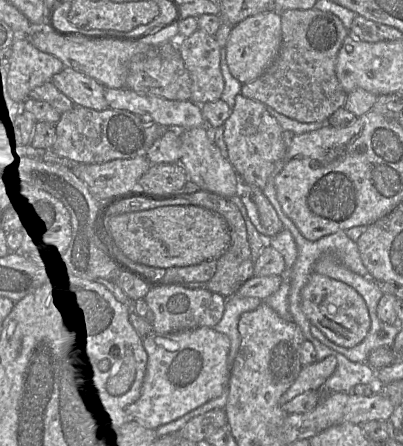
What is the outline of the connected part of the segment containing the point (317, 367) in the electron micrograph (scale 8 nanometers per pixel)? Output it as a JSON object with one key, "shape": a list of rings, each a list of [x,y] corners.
{"shape":[[[333,355],[303,366],[296,380],[280,397],[280,404],[283,406],[303,392],[322,390],[324,382],[334,373],[336,367],[337,359]]]}

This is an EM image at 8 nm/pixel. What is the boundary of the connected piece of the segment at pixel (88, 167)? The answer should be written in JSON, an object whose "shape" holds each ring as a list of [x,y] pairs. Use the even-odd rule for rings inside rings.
{"shape":[[[139,156],[131,159],[115,159],[100,164],[74,164],[69,168],[87,185],[90,193],[98,201],[102,201],[137,187],[139,178],[148,170],[150,164],[146,156]]]}

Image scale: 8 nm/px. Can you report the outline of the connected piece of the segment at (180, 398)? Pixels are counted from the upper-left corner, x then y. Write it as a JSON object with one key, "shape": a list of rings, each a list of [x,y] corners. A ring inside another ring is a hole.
{"shape":[[[202,326],[142,338],[148,359],[139,398],[127,408],[127,417],[156,429],[219,397],[228,386],[230,340],[214,328]]]}

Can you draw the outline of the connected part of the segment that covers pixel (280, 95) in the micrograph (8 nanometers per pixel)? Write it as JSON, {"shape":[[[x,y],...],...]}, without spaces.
{"shape":[[[289,9],[280,12],[281,46],[271,65],[255,80],[241,85],[240,94],[259,101],[279,114],[302,123],[324,123],[336,110],[343,107],[346,93],[335,74],[337,54],[349,35],[343,22],[329,11]]]}

